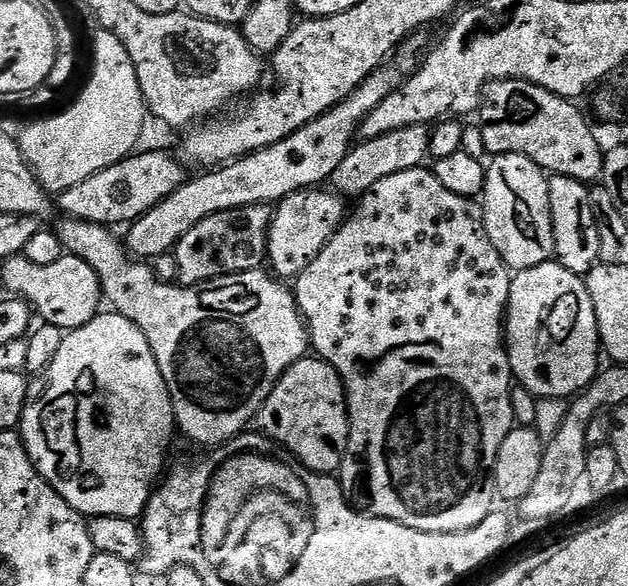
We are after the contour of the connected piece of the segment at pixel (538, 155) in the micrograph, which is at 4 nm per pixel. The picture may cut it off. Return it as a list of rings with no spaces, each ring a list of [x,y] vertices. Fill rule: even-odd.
[[[489,81],[482,91],[480,128],[487,154],[519,153],[547,174],[594,183],[602,175],[603,146],[598,146],[586,117],[573,100],[557,97],[527,81]]]

